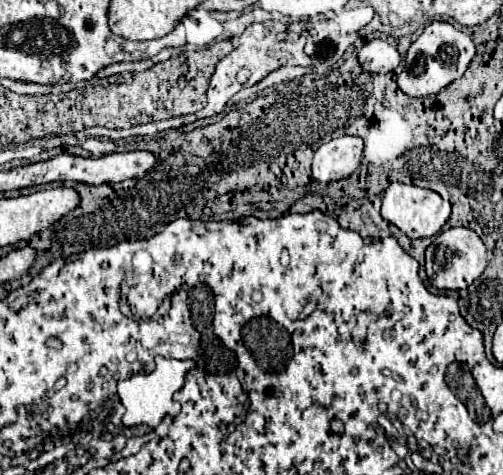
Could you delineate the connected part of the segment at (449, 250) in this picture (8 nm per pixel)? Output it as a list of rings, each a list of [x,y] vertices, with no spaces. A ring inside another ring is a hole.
[[[449,228],[441,232],[425,252],[427,278],[435,288],[465,290],[473,280],[477,280],[487,266],[487,248],[481,238],[469,228]]]

